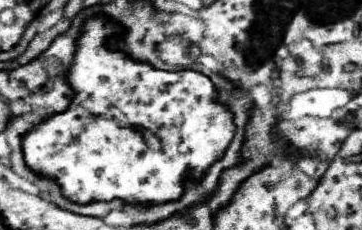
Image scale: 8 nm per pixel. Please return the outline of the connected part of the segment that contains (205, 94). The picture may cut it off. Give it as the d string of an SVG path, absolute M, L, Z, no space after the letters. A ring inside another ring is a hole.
M90 18L84 24L84 32L78 38L76 58L70 68L70 84L78 94L64 114L44 120L38 124L38 128L22 138L24 160L36 174L54 178L62 186L62 192L78 204L112 198L122 198L134 204L178 200L182 196L184 176L200 176L214 160L224 154L234 136L232 116L216 102L216 92L206 76L194 70L156 70L148 64L132 62L124 52L106 48L104 42L114 32L120 32L120 28L100 18ZM142 130L148 130L160 138L160 154L158 150L150 150L146 146Z

